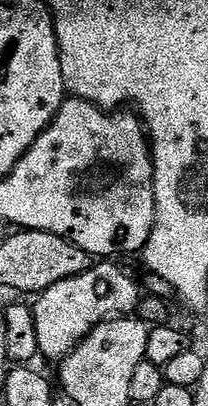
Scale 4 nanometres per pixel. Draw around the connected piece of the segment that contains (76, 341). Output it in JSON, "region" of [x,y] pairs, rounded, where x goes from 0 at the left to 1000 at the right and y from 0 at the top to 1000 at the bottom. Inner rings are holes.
{"region":[[[466,645],[399,675],[322,685],[313,692],[269,695],[216,719],[173,732],[178,749],[154,751],[168,773],[168,813],[188,813],[188,869],[236,887],[288,892],[332,877],[409,840],[457,803],[500,788],[601,783],[663,766],[663,751],[688,732],[683,702],[659,690],[639,692],[563,645]]]}

